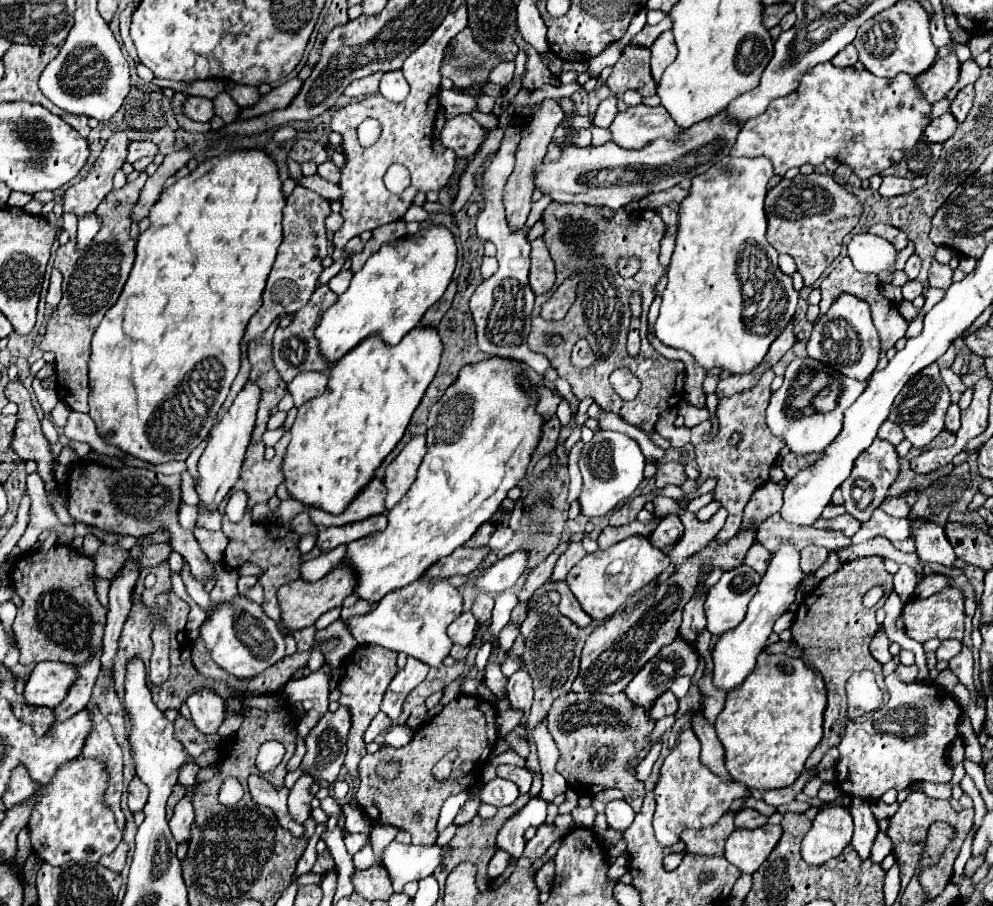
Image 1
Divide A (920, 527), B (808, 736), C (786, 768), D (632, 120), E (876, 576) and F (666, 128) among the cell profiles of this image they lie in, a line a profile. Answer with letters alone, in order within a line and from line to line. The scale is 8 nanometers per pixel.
A
B C
D F
E

